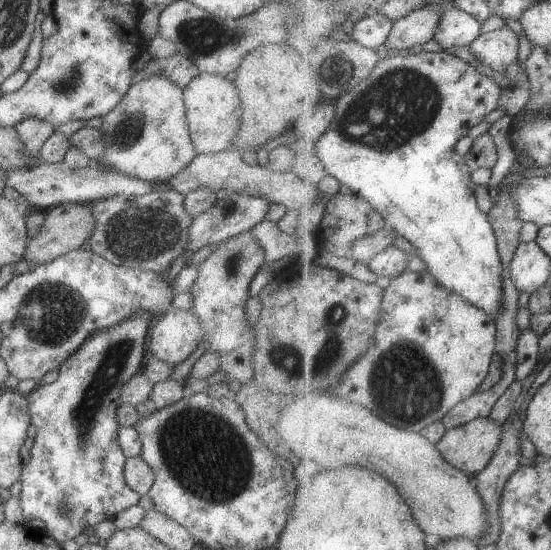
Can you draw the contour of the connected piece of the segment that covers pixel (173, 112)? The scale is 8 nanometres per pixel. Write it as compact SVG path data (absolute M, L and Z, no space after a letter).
M165 73L151 75L133 84L123 100L120 100L119 104L103 117L103 125L100 129L104 132L107 150L97 162L105 165L106 169L117 169L127 176L155 184L162 185L168 178L174 177L199 154L190 137L184 90Z

